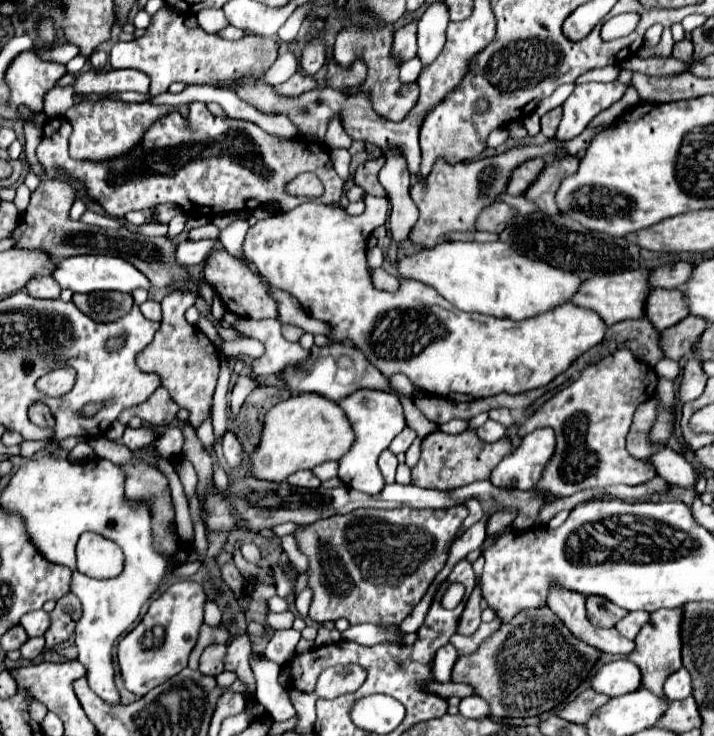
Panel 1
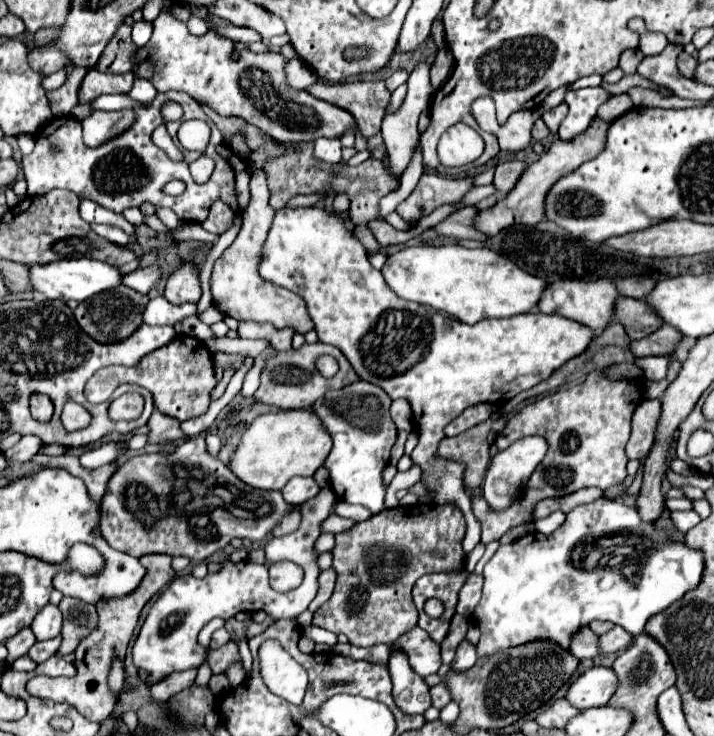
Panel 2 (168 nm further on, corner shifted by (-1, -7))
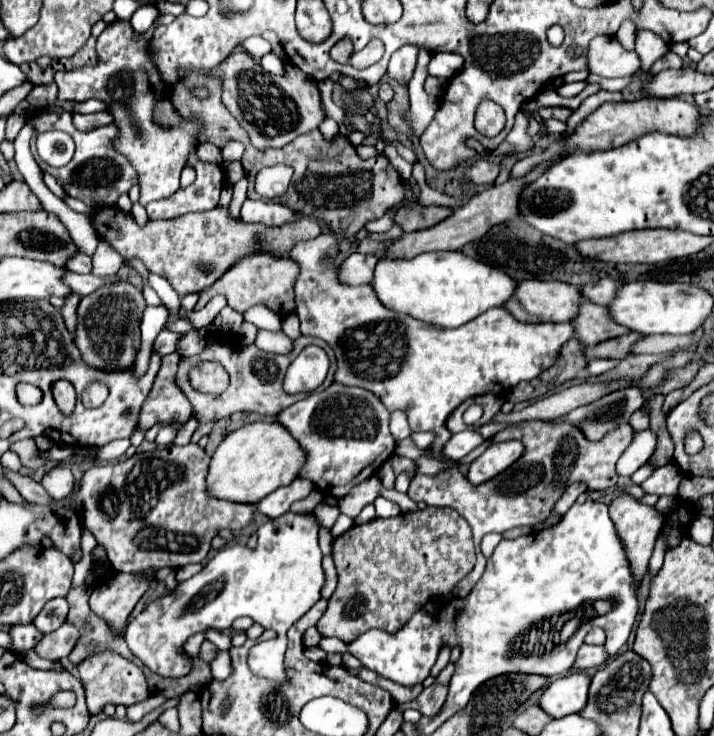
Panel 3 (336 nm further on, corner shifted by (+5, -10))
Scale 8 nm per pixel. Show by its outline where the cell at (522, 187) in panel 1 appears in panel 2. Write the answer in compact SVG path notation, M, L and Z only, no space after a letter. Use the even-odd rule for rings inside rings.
M506 161L496 167L494 185L496 185L498 193L506 195L514 187L518 175L522 175L522 171L524 171L524 165L526 165L524 161Z

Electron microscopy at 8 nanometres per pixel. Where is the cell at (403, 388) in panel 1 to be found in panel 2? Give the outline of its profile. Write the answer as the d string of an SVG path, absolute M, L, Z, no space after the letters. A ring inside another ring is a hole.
M398 399L398 401L392 401L392 419L394 419L394 423L396 423L396 427L400 429L400 431L406 431L406 433L410 433L412 429L414 429L414 421L412 421L412 409L410 409L410 405L406 403L406 401L402 401L402 399Z

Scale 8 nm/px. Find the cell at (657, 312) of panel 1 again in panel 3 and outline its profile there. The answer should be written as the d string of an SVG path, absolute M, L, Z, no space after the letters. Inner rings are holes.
M582 302L580 314L572 324L584 346L596 346L614 336L630 334L626 326L618 326L618 322L610 322L610 318L606 318L606 306L594 306L594 302Z

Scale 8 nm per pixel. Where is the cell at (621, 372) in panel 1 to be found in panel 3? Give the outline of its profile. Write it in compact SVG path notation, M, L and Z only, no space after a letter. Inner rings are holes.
M524 420L504 428L491 439L491 444L502 440L520 440L526 446L522 458L516 464L512 464L506 472L496 476L494 480L480 486L472 486L464 476L458 476L460 472L456 470L446 470L446 472L440 472L438 476L414 476L408 488L408 496L414 502L454 508L460 516L466 518L474 534L476 564L472 572L454 588L454 596L464 598L466 594L470 594L470 590L474 588L474 584L480 580L484 572L486 560L484 560L484 554L480 552L482 536L490 532L502 534L516 526L536 526L538 522L542 522L546 516L552 514L554 502L574 482L588 484L590 492L604 492L608 488L614 488L618 482L616 462L622 456L622 452L630 446L632 438L634 438L634 430L628 424L616 426L610 434L606 434L598 442L590 442L582 434L582 430L578 430L578 426L570 422Z

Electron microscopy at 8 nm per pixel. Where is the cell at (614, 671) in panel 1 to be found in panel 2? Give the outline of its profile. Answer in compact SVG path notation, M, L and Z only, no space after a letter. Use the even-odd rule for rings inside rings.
M608 667L586 669L578 679L572 681L566 699L572 707L584 711L590 707L602 707L616 689L616 675Z

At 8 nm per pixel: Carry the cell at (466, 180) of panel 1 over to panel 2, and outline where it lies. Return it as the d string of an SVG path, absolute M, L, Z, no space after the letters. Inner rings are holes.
M424 173L412 195L396 211L404 221L418 221L420 215L428 215L444 203L460 201L468 189L472 189L472 179L446 179L436 173Z

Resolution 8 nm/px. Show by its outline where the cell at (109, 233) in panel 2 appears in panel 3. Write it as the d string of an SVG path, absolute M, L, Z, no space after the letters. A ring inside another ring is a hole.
M98 238L98 248L96 248L92 260L94 260L92 274L96 274L96 276L116 274L118 268L120 268L120 264L124 262L124 258L104 238Z

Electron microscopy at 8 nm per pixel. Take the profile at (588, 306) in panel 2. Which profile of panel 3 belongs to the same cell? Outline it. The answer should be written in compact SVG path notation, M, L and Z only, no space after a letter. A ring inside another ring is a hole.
M522 280L514 296L506 302L506 310L520 322L572 322L582 300L580 286L556 280Z

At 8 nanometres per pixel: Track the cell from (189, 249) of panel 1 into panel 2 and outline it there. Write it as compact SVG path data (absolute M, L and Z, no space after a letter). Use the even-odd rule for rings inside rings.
M152 265L152 267L144 267L144 269L136 269L132 273L128 273L128 277L122 277L122 285L128 285L140 293L148 293L152 289L152 285L160 279L160 267Z

